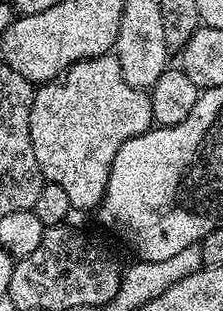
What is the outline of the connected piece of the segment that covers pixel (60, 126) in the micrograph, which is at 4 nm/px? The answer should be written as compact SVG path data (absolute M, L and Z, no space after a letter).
M112 52L93 57L90 61L75 63L58 80L44 82L34 92L31 103L31 147L35 147L35 159L39 159L39 167L46 182L63 187L67 199L71 199L77 211L96 210L105 197L119 147L123 147L127 139L143 135L154 125L148 92L127 83L123 77L123 67L119 67L119 59Z

